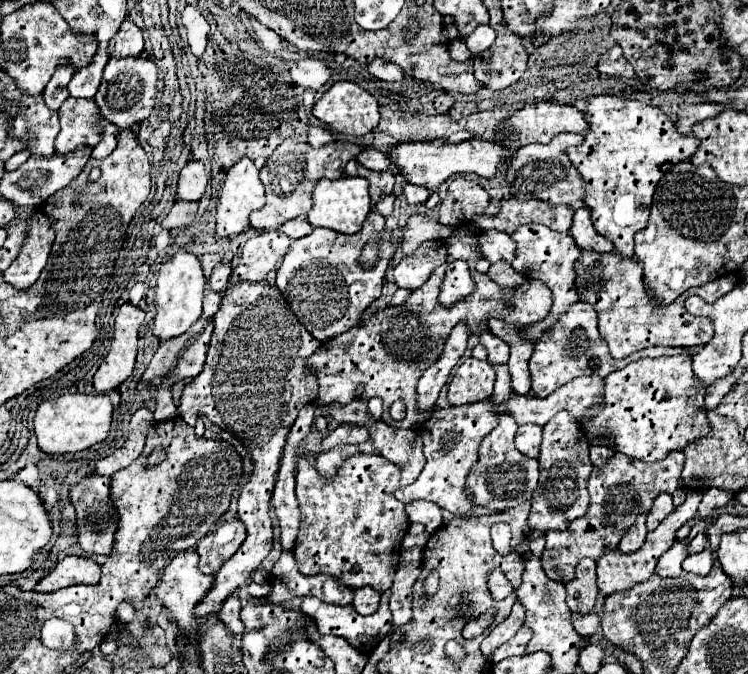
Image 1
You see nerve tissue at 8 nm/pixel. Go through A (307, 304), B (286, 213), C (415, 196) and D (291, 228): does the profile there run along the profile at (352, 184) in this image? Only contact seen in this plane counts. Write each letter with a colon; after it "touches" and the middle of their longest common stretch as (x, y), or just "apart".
A: touches (344, 233)
B: touches (314, 188)
C: apart
D: touches (308, 222)

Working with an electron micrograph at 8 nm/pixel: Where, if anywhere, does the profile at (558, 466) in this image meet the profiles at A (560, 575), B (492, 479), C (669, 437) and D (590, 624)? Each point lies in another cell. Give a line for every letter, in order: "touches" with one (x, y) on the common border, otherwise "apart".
A: touches (577, 517)
B: touches (537, 479)
C: touches (583, 434)
D: apart

